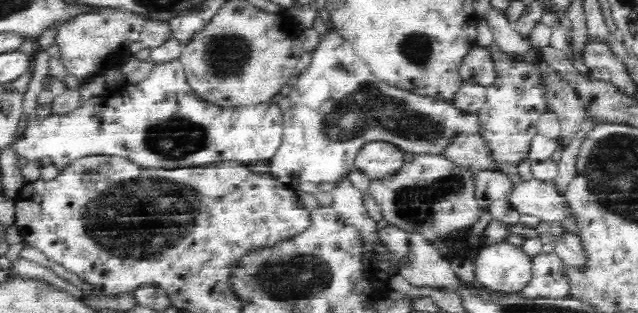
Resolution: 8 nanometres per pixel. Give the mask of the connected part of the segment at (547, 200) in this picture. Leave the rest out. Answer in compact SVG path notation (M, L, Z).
M532 179L515 185L507 198L511 202L510 208L522 217L534 216L551 225L574 215L565 197L554 191L552 183L538 183Z

